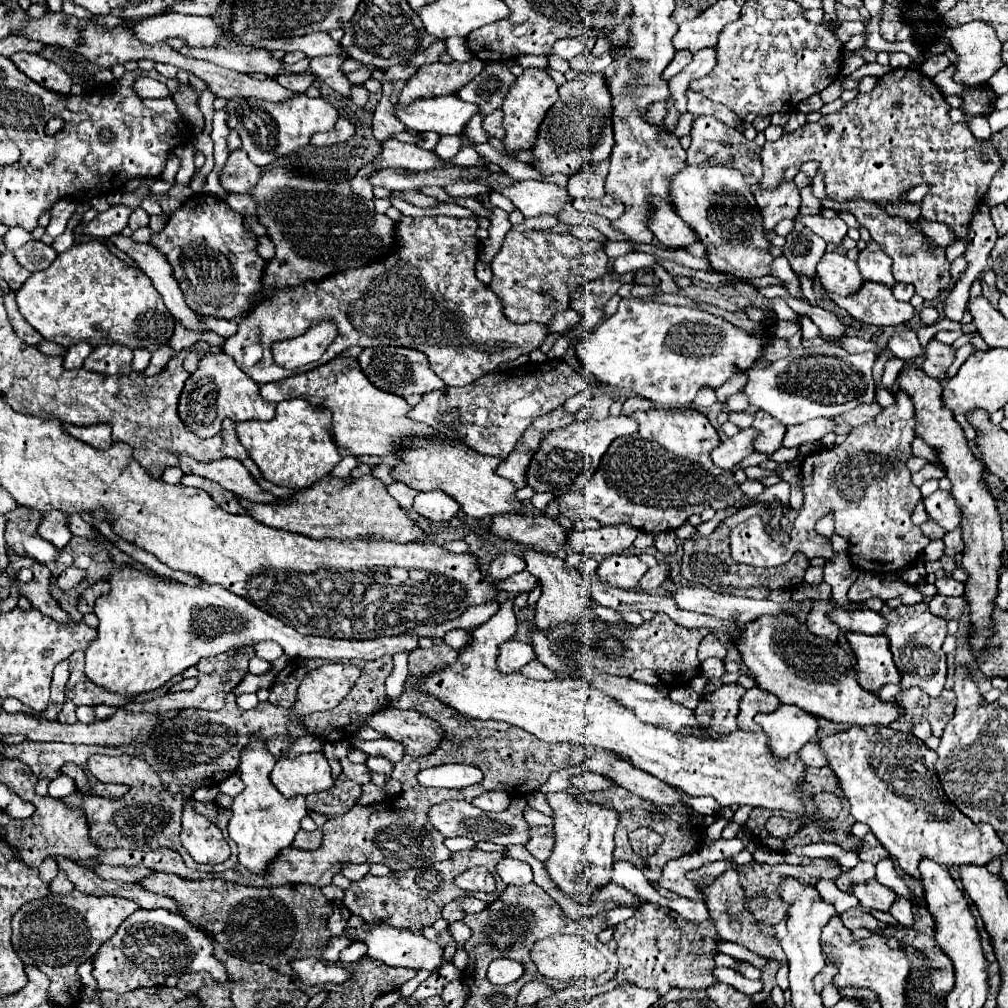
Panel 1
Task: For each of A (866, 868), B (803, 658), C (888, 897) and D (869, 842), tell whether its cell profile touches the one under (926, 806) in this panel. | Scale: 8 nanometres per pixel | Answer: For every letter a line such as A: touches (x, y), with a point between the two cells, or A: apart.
A: apart
B: touches (869, 725)
C: apart
D: touches (879, 842)

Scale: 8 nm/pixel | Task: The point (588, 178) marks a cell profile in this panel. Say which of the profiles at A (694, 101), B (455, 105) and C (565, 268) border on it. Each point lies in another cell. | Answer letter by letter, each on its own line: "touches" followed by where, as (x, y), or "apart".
A: apart
B: apart
C: apart

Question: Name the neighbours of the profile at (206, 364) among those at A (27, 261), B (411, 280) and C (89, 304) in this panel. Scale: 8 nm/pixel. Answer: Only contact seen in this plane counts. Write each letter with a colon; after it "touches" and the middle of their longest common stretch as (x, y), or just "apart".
A: apart
B: touches (241, 368)
C: apart

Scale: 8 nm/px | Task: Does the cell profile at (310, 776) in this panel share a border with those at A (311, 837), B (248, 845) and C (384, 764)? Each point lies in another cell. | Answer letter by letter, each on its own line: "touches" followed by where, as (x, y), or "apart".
A: apart
B: touches (276, 786)
C: apart

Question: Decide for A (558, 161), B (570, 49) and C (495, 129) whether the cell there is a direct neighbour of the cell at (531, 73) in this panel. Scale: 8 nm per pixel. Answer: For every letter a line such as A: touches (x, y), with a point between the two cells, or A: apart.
A: touches (544, 117)
B: apart
C: touches (502, 123)

